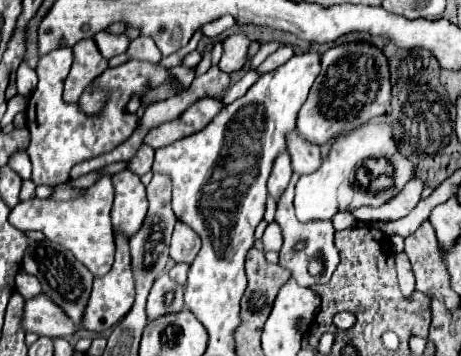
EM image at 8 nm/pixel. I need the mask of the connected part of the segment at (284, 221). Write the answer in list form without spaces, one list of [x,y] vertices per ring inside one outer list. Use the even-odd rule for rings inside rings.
[[[298,175],[292,177],[288,189],[284,191],[282,199],[278,201],[278,209],[276,209],[276,223],[282,227],[282,235],[284,235],[284,245],[280,251],[280,259],[278,265],[282,265],[282,269],[288,269],[292,273],[292,277],[296,279],[298,285],[302,287],[312,287],[316,283],[326,283],[330,281],[340,257],[338,257],[338,249],[332,245],[334,239],[334,227],[330,221],[308,221],[308,223],[300,223],[294,215],[294,185],[298,181]],[[316,259],[322,265],[320,275],[312,275],[310,273],[310,261]]]

